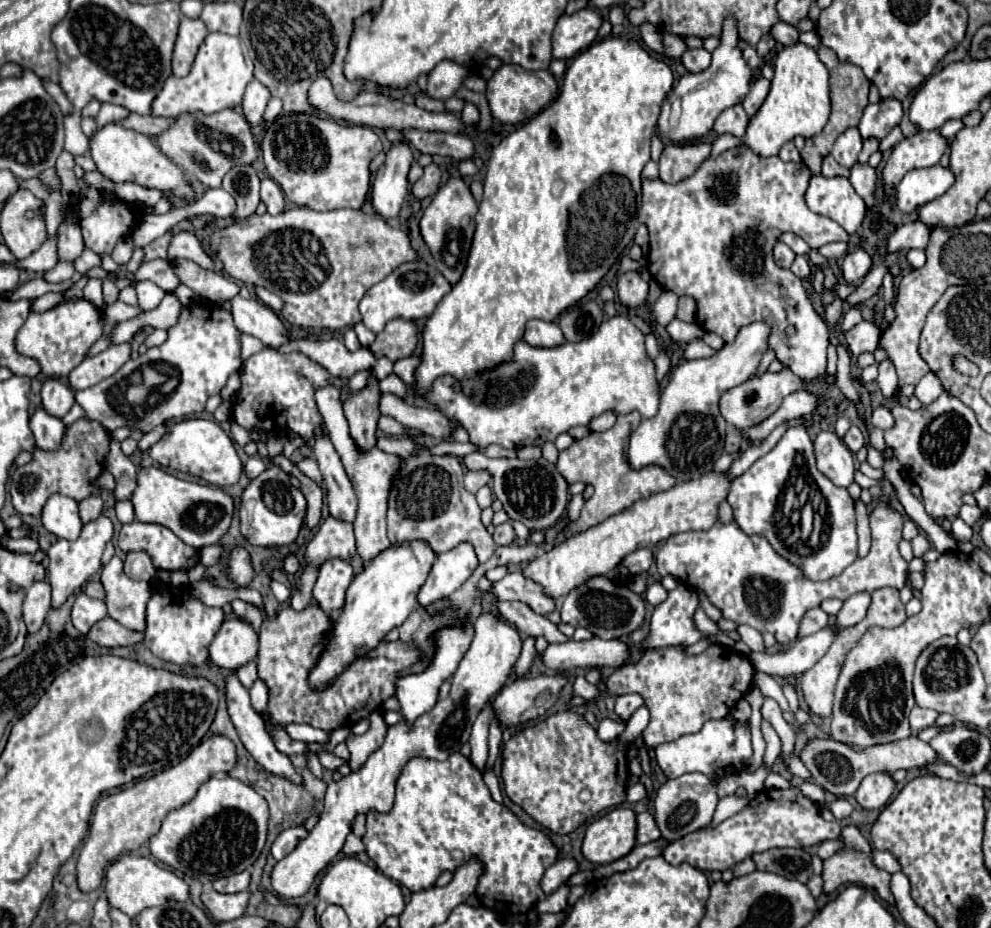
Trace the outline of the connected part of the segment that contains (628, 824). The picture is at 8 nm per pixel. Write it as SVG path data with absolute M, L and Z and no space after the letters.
M615 807L595 819L583 837L581 853L591 863L613 863L635 847L635 813Z

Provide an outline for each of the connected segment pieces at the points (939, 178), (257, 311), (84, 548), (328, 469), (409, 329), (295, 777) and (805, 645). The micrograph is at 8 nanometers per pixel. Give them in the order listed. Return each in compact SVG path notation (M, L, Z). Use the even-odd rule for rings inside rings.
M941 165L913 169L897 183L897 207L905 213L911 213L921 205L941 197L953 185L953 181L953 173Z
M237 295L231 299L231 307L235 327L247 335L261 339L263 345L279 349L281 345L293 341L289 327L265 303Z
M99 517L87 525L83 525L83 531L79 535L77 541L65 541L65 539L59 539L57 543L53 543L47 551L49 555L49 569L47 569L47 577L49 577L49 583L53 587L53 601L51 601L51 607L57 609L61 607L75 591L79 591L91 575L99 573L101 569L101 555L103 555L103 549L105 549L105 543L111 541L113 537L113 525L107 517Z
M321 425L315 429L313 451L325 479L325 499L329 505L329 513L337 519L351 523L355 519L355 509L357 509L355 491L341 465L341 457L337 455L331 439L323 435Z
M391 319L385 329L371 343L371 351L375 357L387 357L393 363L409 357L419 343L419 329L415 321L409 319Z
M229 675L229 677L227 677L227 709L229 709L229 717L231 717L231 721L233 721L235 729L237 729L237 733L239 733L239 737L241 737L243 745L245 745L245 749L251 753L251 757L253 757L265 771L275 773L275 775L283 775L283 777L287 777L287 779L299 783L299 781L301 781L299 773L297 773L295 767L291 765L289 757L283 755L283 753L279 753L277 747L273 745L273 741L271 741L271 737L269 737L267 729L265 729L263 717L261 717L261 715L253 709L253 705L251 705L249 691L241 685L241 681L239 681L235 675Z
M825 627L817 633L805 635L797 639L787 651L783 653L751 653L749 661L757 671L789 677L789 675L801 675L803 671L811 669L829 649L835 633L833 629Z

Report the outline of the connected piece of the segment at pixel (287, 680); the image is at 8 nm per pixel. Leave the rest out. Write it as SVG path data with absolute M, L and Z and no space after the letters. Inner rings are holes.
M197 581L189 587L189 593L211 607L223 607L225 603L233 601L235 597L243 601L251 601L263 613L263 625L259 633L259 655L257 655L257 669L259 677L269 685L269 715L275 725L287 723L307 723L323 731L351 727L361 719L367 719L375 709L381 707L385 699L395 693L395 677L403 667L409 667L417 661L419 653L409 643L387 643L381 641L377 649L353 661L325 691L313 691L307 683L307 673L313 669L323 645L327 641L331 621L319 607L307 607L303 613L291 609L291 605L283 605L275 619L269 619L265 613L263 598L255 589L241 587L241 589L221 589L207 581Z

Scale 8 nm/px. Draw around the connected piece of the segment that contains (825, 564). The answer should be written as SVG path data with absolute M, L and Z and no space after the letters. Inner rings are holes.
M791 427L781 441L761 459L757 459L749 471L735 477L727 495L733 507L735 523L747 535L765 537L771 547L789 563L799 567L811 581L827 581L857 559L857 523L855 507L849 491L837 487L815 465L813 441L805 427ZM813 497L813 533L805 541L801 539L801 509Z

